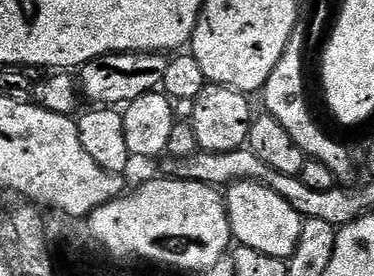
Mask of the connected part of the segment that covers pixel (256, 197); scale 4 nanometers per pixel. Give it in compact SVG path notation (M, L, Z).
M241 180L225 189L224 199L228 210L231 237L241 247L248 250L260 250L260 254L268 254L268 258L289 260L296 250L296 242L300 242L300 230L303 217L276 190L267 184L255 180Z

